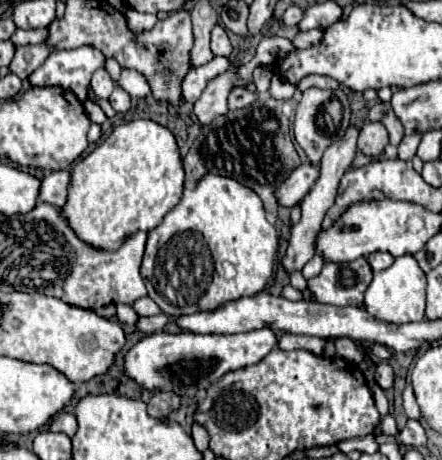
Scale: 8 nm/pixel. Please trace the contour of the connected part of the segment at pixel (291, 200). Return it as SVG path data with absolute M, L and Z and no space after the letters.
M301 164L297 166L291 176L279 186L277 190L277 200L281 206L295 206L299 204L305 194L309 192L309 188L315 184L317 180L317 168L315 164Z

